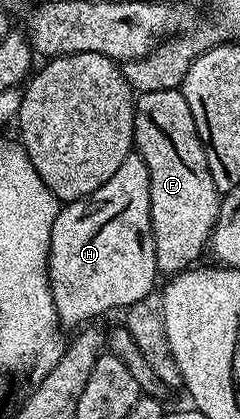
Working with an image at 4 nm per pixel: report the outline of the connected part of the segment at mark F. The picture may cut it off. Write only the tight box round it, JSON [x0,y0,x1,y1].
[134,89,222,275]

